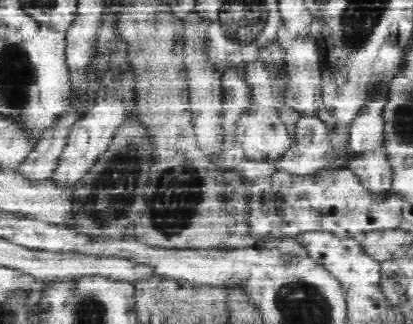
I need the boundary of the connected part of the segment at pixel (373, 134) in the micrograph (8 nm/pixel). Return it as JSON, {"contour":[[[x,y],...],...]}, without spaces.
{"contour":[[[385,93],[377,100],[371,100],[354,119],[350,127],[351,152],[369,153],[383,147],[384,125],[381,109],[384,102]]]}

